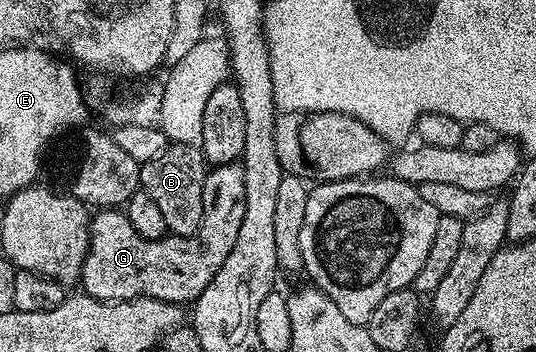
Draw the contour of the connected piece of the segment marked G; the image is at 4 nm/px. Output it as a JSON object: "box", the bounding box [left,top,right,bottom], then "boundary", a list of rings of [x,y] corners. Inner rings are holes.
{"box":[82,162,245,304],"boundary":[[[239,162],[208,169],[203,189],[203,223],[189,238],[168,236],[145,240],[129,224],[122,209],[100,209],[91,219],[91,243],[83,265],[82,293],[102,302],[152,298],[176,304],[194,303],[205,292],[209,280],[217,276],[217,268],[225,264],[225,256],[233,252],[243,217],[245,176]]]}

